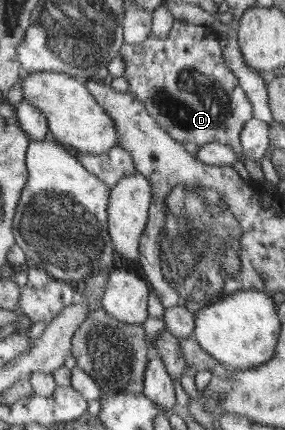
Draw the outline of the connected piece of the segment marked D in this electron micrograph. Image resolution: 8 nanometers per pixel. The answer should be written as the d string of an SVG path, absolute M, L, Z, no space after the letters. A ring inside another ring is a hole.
M183 19L174 22L166 37L150 36L147 40L130 45L127 42L120 50L125 64L124 77L129 81L129 92L147 107L149 114L180 143L194 142L203 146L218 142L237 151L243 162L247 156L242 147L242 130L254 117L254 105L246 90L242 89L238 76L226 63L224 48L211 26L192 25Z

